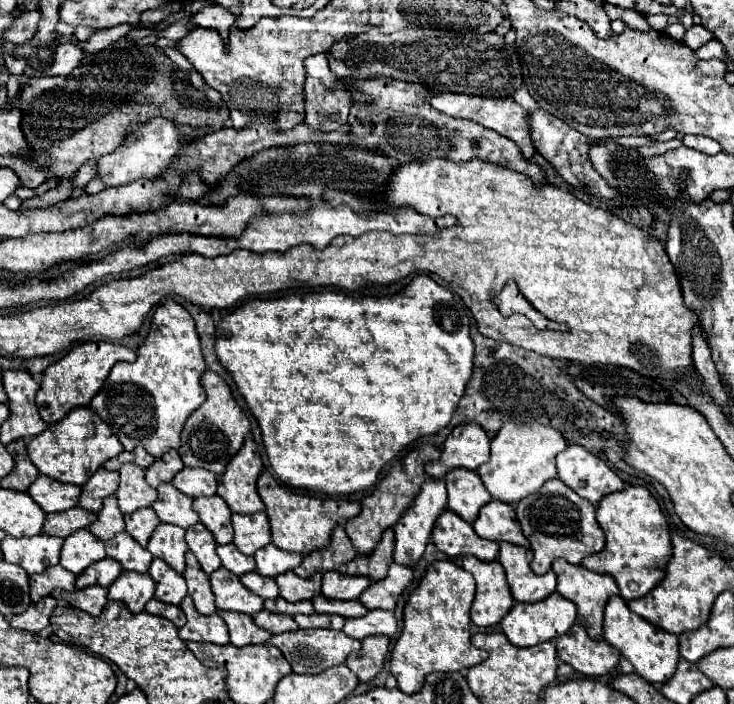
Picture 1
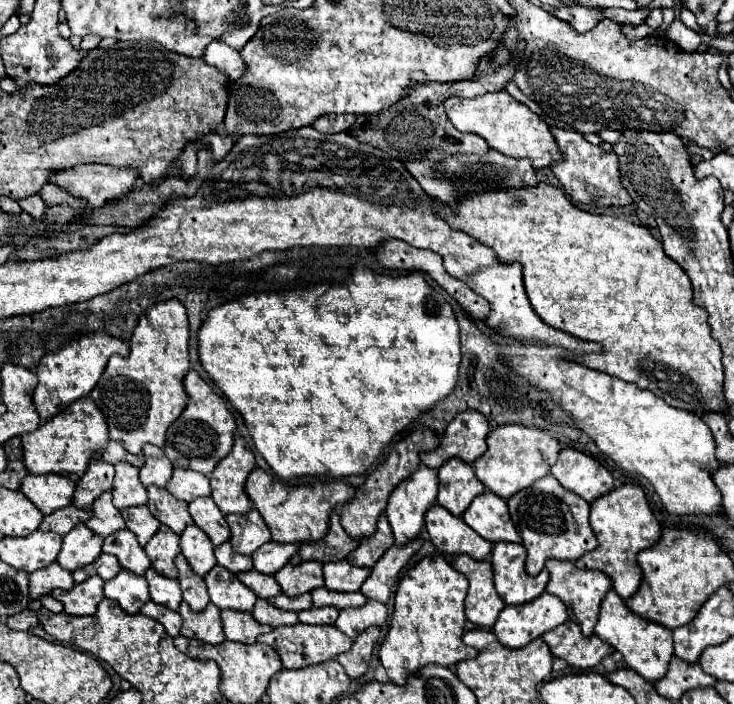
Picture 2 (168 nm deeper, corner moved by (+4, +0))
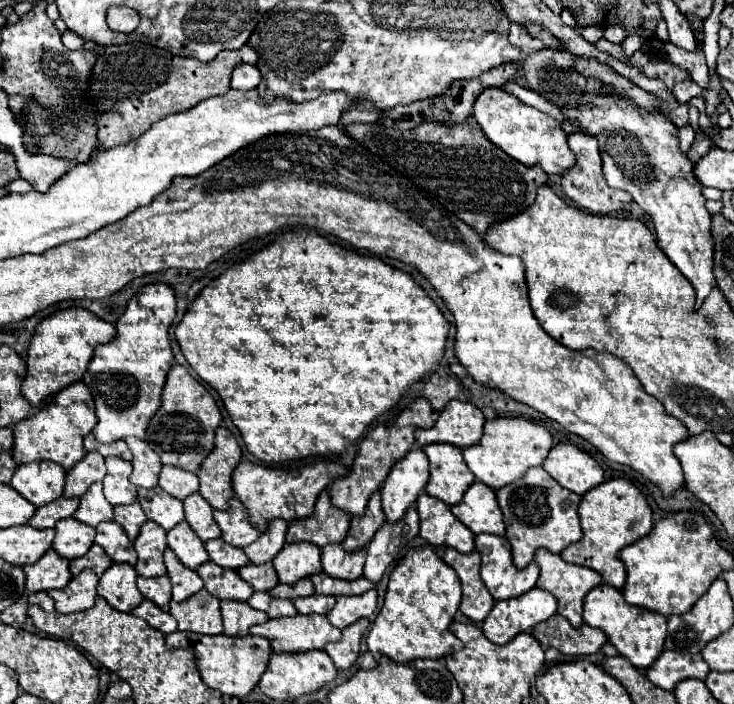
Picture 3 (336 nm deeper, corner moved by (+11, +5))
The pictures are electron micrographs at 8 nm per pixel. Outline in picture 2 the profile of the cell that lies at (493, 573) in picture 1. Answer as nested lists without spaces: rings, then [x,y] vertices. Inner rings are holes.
[[[467,555],[455,559],[455,569],[469,581],[469,593],[465,599],[465,615],[477,627],[493,627],[501,609],[505,607],[493,587],[493,569],[487,559],[477,561]]]

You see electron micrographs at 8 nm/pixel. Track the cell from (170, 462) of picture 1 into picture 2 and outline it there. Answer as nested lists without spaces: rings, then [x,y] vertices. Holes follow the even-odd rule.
[[[145,445],[143,447],[143,455],[145,455],[145,465],[141,467],[141,473],[139,473],[141,483],[145,487],[149,487],[149,485],[165,487],[167,481],[171,479],[173,465],[165,457],[163,449],[161,447],[155,447],[155,445]]]

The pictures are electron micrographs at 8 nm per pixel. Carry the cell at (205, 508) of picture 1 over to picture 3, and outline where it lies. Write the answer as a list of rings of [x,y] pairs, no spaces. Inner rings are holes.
[[[198,492],[190,494],[184,500],[184,512],[186,512],[186,522],[198,534],[198,538],[206,542],[220,536],[220,528],[216,526],[216,520],[212,516],[212,506],[202,498],[202,494]]]

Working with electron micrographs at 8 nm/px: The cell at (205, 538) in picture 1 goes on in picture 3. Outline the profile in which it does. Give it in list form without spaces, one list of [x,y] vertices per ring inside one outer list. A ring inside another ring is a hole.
[[[180,522],[168,532],[168,546],[174,550],[180,562],[184,562],[184,566],[192,570],[208,562],[208,552],[204,548],[204,542],[196,538],[196,534],[192,534],[192,528],[186,522]]]

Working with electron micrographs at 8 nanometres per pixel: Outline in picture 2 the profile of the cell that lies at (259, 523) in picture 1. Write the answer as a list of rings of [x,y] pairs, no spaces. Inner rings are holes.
[[[251,509],[243,515],[227,515],[225,517],[231,529],[231,545],[241,555],[251,555],[255,549],[271,541],[269,527],[257,509]]]

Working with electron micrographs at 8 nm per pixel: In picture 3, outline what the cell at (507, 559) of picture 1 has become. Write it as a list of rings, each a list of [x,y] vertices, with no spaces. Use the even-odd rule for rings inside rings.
[[[478,534],[476,550],[482,556],[482,580],[494,600],[516,598],[536,586],[538,564],[530,562],[526,570],[518,570],[512,562],[510,542],[504,536]]]

